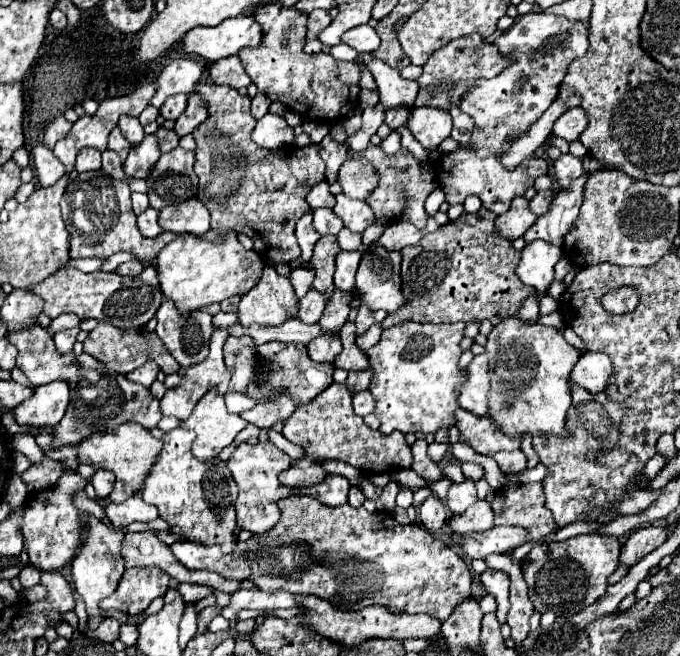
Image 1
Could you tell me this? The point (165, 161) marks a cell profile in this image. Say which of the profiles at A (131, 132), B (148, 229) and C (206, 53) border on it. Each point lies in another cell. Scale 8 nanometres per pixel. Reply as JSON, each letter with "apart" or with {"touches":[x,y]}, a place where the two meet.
{"A":"apart","B":{"touches":[154,208]},"C":"apart"}

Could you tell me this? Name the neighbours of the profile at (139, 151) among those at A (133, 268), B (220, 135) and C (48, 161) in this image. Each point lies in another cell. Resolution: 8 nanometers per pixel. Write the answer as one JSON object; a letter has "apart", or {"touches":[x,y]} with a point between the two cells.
{"A":"apart","B":"apart","C":"apart"}

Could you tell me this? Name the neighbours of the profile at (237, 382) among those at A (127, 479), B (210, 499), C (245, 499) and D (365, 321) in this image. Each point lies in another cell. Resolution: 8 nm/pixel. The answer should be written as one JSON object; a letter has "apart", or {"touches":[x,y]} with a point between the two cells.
{"A":"apart","B":"apart","C":"apart","D":"apart"}

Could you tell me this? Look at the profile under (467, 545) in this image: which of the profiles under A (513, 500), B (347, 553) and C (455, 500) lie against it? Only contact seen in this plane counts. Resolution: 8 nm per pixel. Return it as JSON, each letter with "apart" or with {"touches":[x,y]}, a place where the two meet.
{"A":{"touches":[516,526]},"B":{"touches":[461,555]},"C":"apart"}

